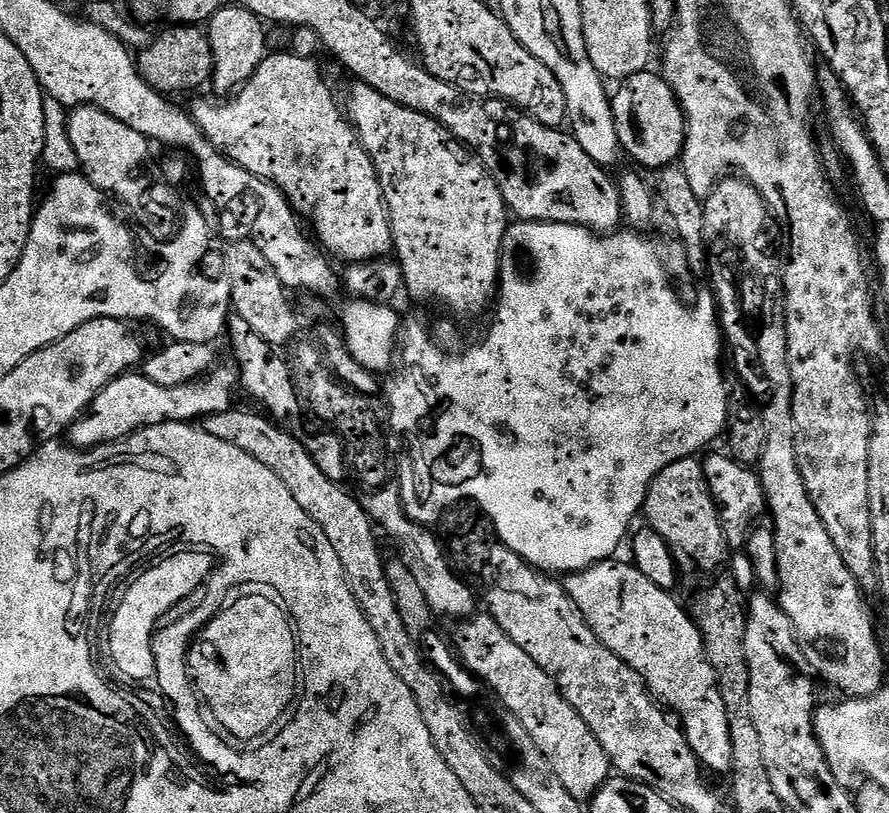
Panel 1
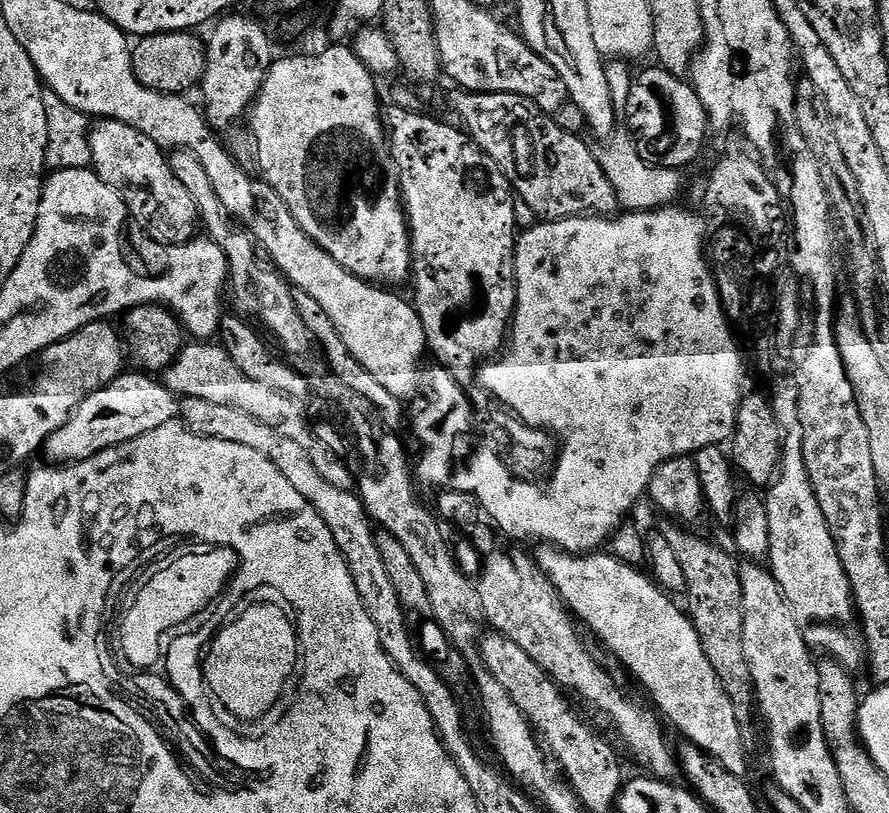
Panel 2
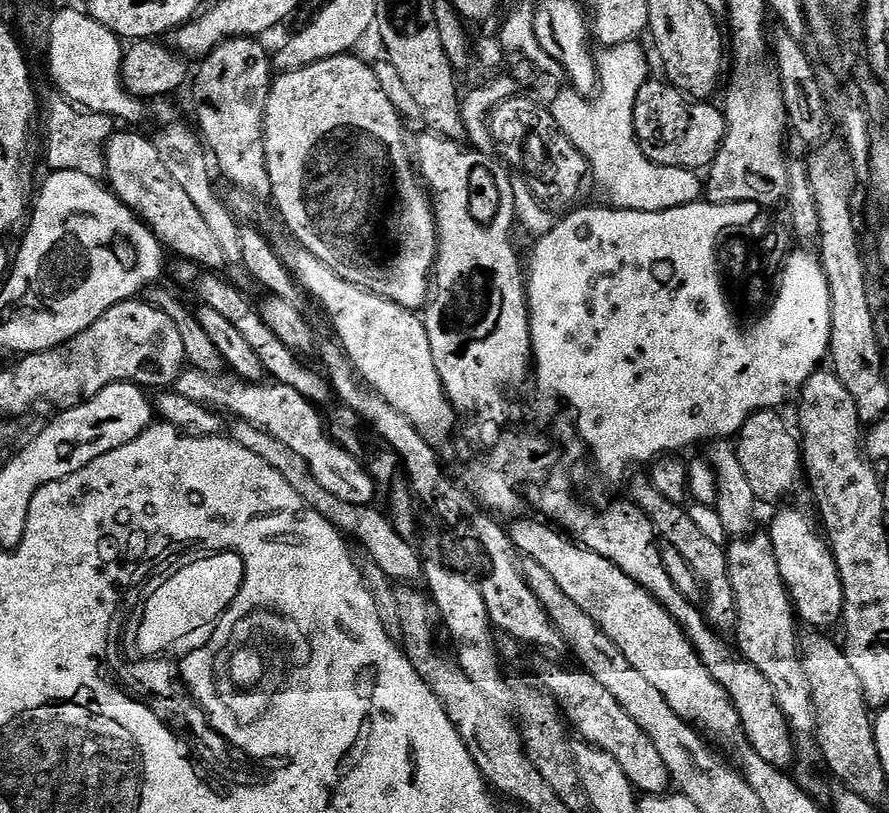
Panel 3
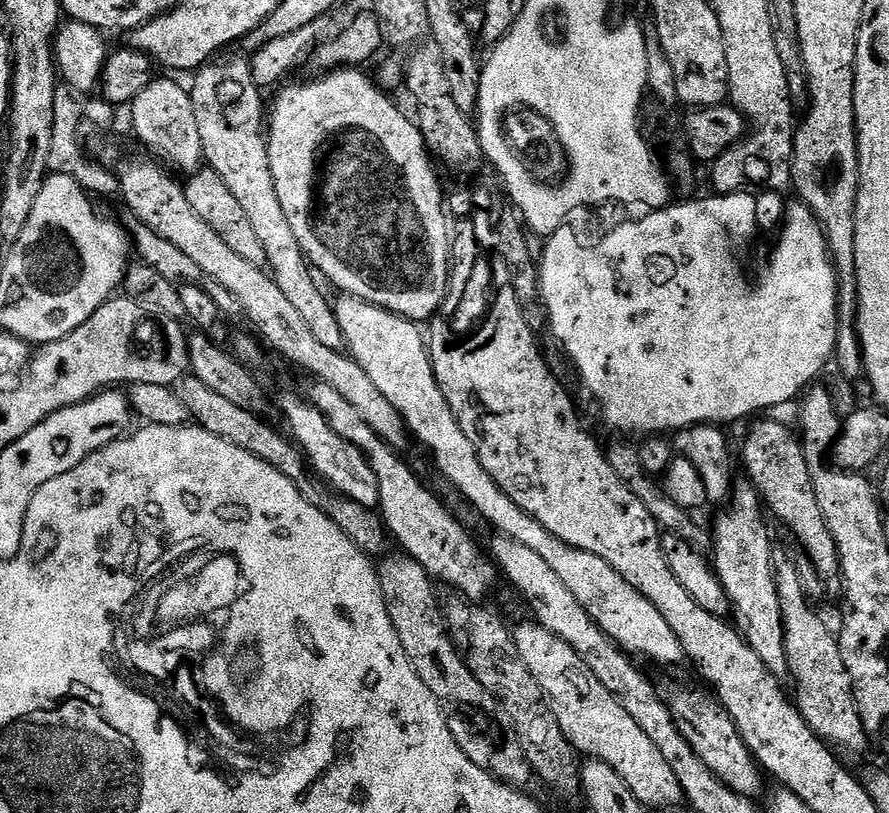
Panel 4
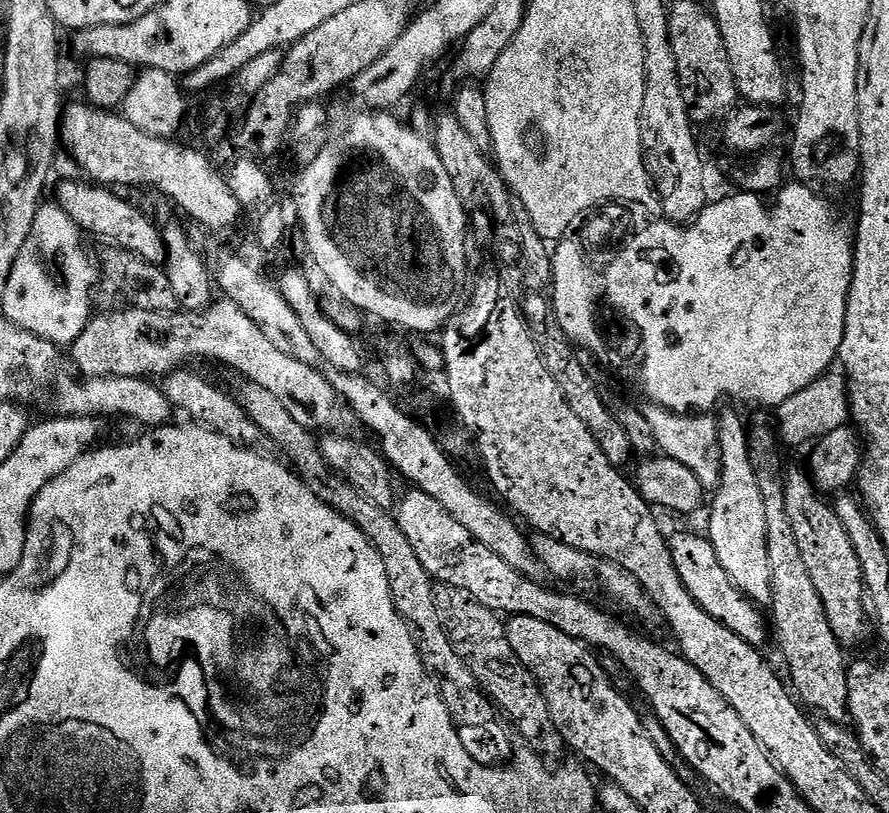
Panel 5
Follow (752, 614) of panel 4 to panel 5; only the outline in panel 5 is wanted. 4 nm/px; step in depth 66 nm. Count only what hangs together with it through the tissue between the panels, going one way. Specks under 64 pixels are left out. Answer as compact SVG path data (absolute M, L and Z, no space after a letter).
M732 408L719 409L718 415L718 446L722 456L722 472L714 495L710 500L708 512L708 529L706 535L714 546L714 554L718 554L718 562L722 570L730 576L730 582L744 596L757 606L768 606L772 602L770 586L770 558L766 558L766 504L762 498L762 490L758 486L759 473L752 464L752 451L748 445L749 429L744 428L744 420Z

